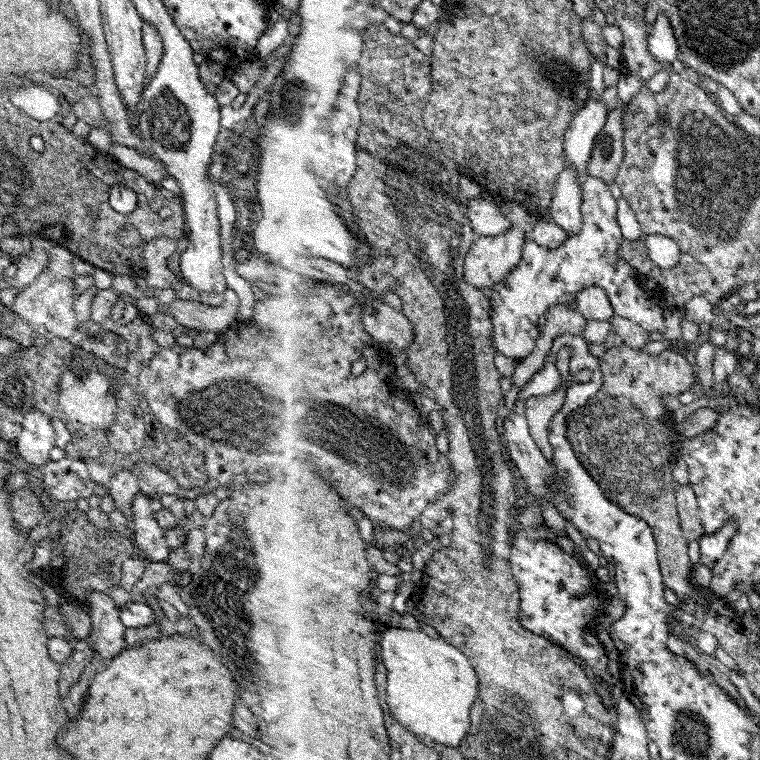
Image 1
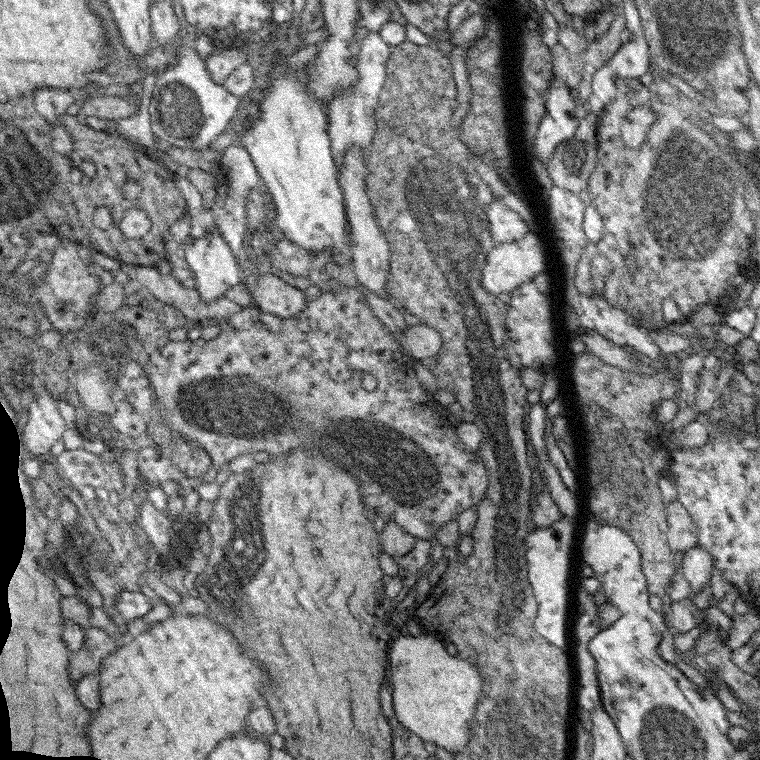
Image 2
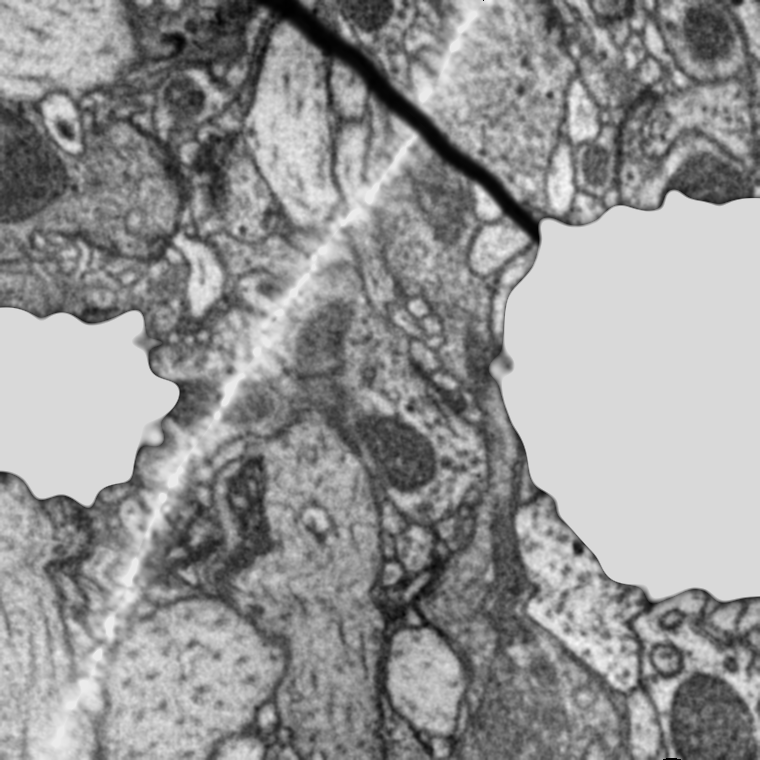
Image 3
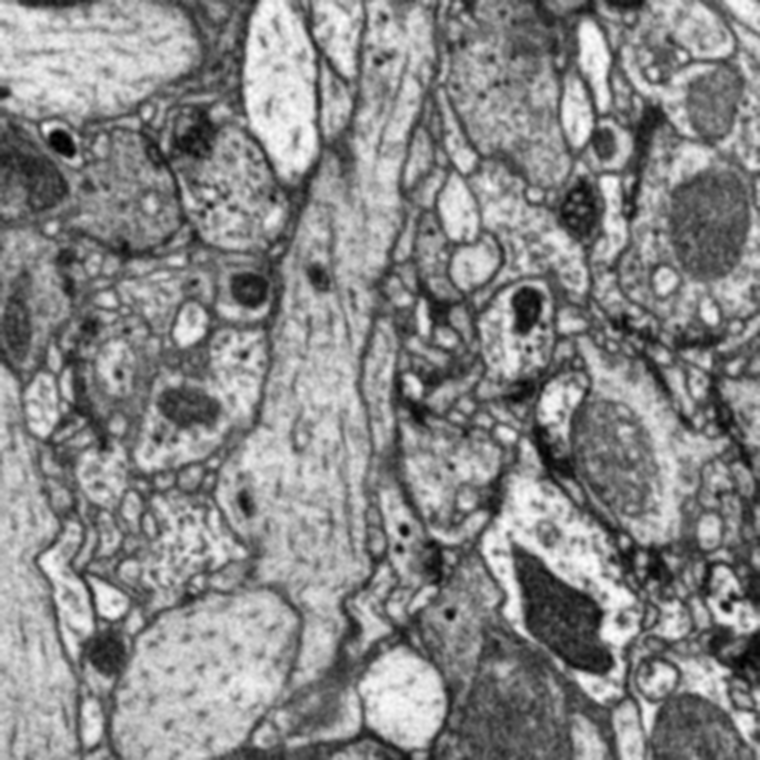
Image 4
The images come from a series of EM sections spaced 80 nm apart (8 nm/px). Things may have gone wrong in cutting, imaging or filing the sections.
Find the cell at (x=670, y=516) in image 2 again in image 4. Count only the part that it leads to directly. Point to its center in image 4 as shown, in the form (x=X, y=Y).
(x=708, y=531)

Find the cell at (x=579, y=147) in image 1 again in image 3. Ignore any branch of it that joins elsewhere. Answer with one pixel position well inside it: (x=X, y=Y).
(x=581, y=119)

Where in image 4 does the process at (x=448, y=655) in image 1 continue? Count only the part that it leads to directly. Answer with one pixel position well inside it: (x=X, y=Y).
(x=407, y=702)

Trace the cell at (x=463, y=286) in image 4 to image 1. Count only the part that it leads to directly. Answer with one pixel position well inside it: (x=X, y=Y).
(x=492, y=258)

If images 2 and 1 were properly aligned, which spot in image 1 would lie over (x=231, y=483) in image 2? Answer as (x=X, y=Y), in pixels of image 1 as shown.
(x=226, y=493)

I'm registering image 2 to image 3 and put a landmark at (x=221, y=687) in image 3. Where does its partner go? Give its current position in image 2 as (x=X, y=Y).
(x=221, y=697)

